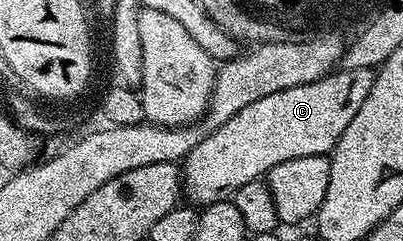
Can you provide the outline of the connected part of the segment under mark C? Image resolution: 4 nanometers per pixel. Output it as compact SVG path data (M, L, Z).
M339 68L333 73L316 79L312 83L304 83L300 87L288 87L284 91L276 91L276 95L264 95L264 99L256 99L256 103L248 103L244 111L232 115L228 123L224 123L216 131L212 131L181 162L182 192L187 202L198 207L205 207L233 198L244 183L265 178L272 167L280 163L288 163L288 159L304 159L329 154L334 144L344 135L348 123L360 111L360 103L368 99L368 91L372 91L374 69Z

